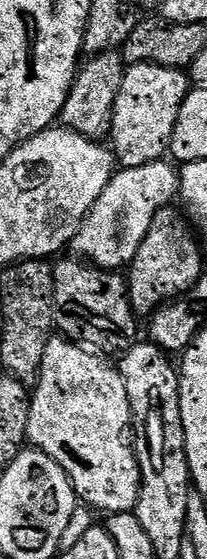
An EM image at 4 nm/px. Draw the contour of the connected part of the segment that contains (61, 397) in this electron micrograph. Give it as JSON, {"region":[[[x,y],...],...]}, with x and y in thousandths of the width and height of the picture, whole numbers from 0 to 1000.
{"region":[[[246,601],[232,614],[232,628],[213,628],[213,649],[203,662],[184,673],[184,687],[159,691],[155,708],[145,714],[145,733],[135,735],[135,771],[126,773],[140,794],[169,803],[193,803],[232,812],[271,828],[290,828],[290,835],[324,850],[338,852],[338,862],[357,868],[357,880],[382,891],[396,889],[420,905],[440,912],[478,914],[498,911],[498,919],[536,918],[623,918],[657,907],[667,887],[676,886],[676,871],[686,869],[686,844],[667,834],[667,814],[638,794],[638,748],[628,742],[628,716],[618,714],[618,699],[609,687],[589,676],[589,669],[570,665],[546,651],[527,653],[527,644],[498,642],[478,633],[377,617],[362,610],[338,610],[309,601]]]}

